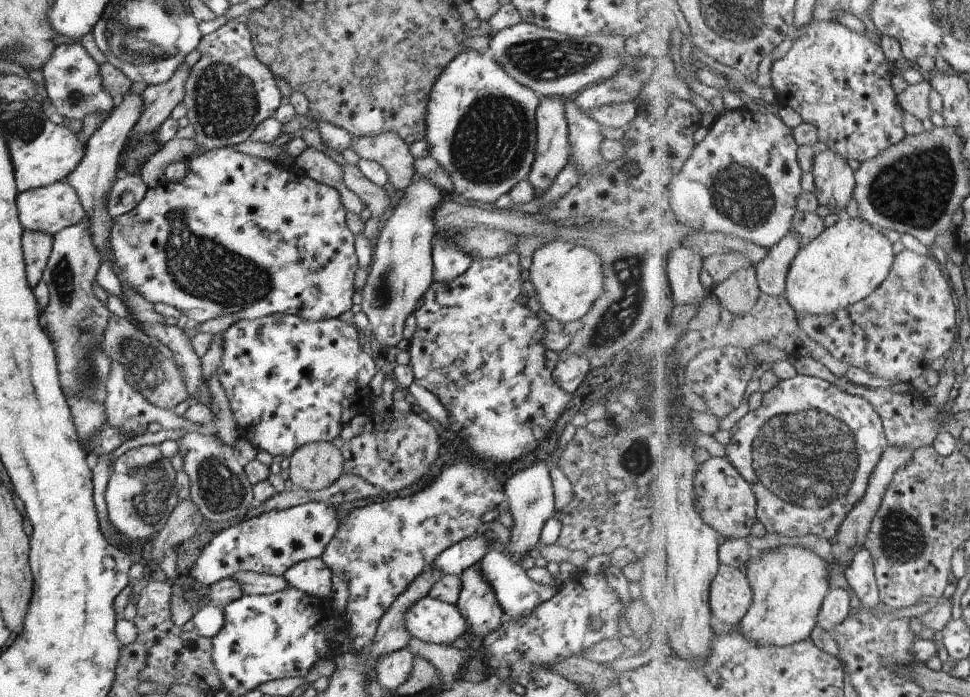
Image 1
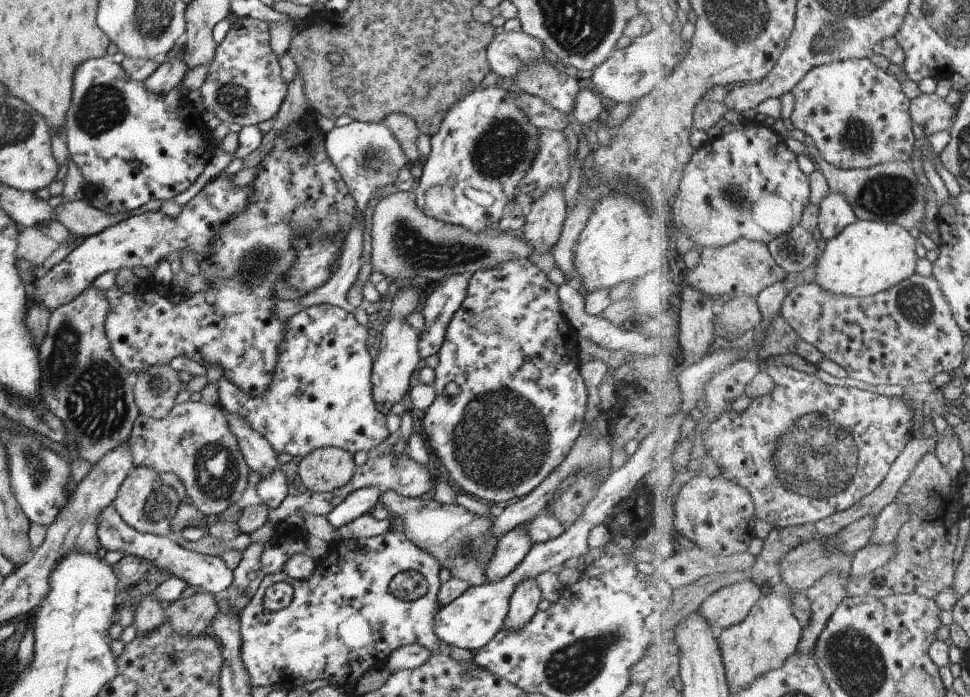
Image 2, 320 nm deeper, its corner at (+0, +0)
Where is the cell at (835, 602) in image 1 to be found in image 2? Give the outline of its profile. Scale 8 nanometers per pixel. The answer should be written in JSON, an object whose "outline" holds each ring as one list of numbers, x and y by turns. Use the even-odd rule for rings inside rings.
{"outline":[[870,542,865,548,856,552,852,564,851,577,865,576,865,574,869,574,869,572,873,572,879,567,884,567,893,561,895,556,895,543,882,545]]}

